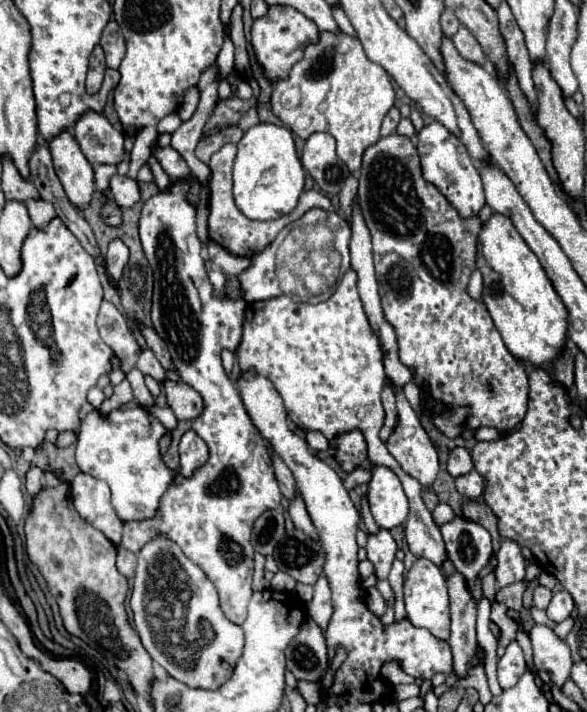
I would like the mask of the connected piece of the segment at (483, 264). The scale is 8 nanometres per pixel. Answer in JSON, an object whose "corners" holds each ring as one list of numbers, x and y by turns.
{"corners":[[493,213,483,223,478,236,476,265,484,280,483,303,507,349,517,359,531,361,535,367,559,357,567,343,567,309,537,255,517,233,509,217]]}

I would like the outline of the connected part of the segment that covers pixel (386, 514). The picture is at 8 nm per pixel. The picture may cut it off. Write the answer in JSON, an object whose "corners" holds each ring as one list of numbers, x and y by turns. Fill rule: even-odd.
{"corners":[[375,467,369,483,369,505,379,527,393,529,409,515,409,499,399,477,389,467]]}

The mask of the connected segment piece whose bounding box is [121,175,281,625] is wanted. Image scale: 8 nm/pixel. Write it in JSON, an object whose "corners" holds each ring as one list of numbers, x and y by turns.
{"corners":[[189,175,185,179,171,181,171,185,165,191,159,191,149,201,145,201,139,221,139,233,145,257,153,269,155,275,155,289,153,289,153,309,151,319,157,335,167,343,167,349,173,357,173,363,177,367,179,377,189,383,193,389,197,389,203,395,205,411,193,419,193,421,179,421,177,429,173,431,173,441,169,451,163,455,165,463,171,469,177,469,179,459,179,441,183,433,189,429,195,429,199,437,205,439,209,445,209,461,197,469,197,473,191,479,175,479,175,483,169,487,165,497,161,499,161,509,157,517,149,521,129,521,123,529,121,547,137,553,147,541,151,541,157,533,165,533,171,541,175,541,183,553,197,563,205,575,211,579,211,583,219,591,221,609,229,621,235,625,243,625,247,617,247,605,251,599,251,577,253,577,253,547,249,543,253,521,267,509,277,509,281,505,281,493,277,479,273,475,267,441,265,437,255,429,253,421,249,419,241,395,233,381,227,377,221,365,221,351,225,345,239,345,241,343,241,331,243,331,243,319,245,319,245,301,235,301,227,297,213,297,213,285,207,277,205,261,201,257,201,241,195,231,195,205,187,201,189,189,195,183,195,177]]}

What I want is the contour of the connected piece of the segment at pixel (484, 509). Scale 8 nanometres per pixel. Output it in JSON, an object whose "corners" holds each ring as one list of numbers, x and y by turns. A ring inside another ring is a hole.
{"corners":[[465,501,463,503,463,515,471,521,477,521,479,525,485,525,485,529,489,529,491,537,493,537,493,551,499,551,501,539,499,539,499,529,497,529,497,517,495,513,481,501,481,505,477,501]]}

